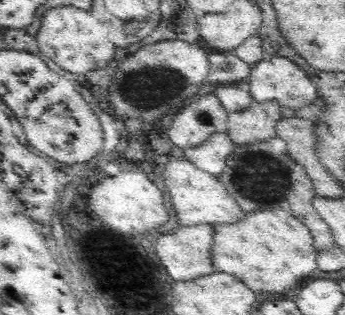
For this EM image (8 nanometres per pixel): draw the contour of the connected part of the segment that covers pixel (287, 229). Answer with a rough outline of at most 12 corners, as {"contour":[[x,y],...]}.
{"contour":[[287,210],[212,226],[216,272],[285,293],[318,267]]}

